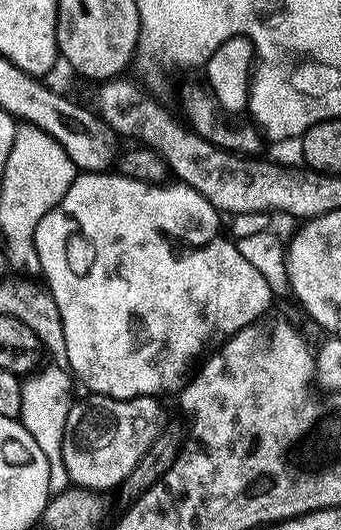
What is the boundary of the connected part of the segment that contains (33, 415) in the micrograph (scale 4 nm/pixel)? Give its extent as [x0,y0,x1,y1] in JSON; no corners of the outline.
[18,367,73,495]

